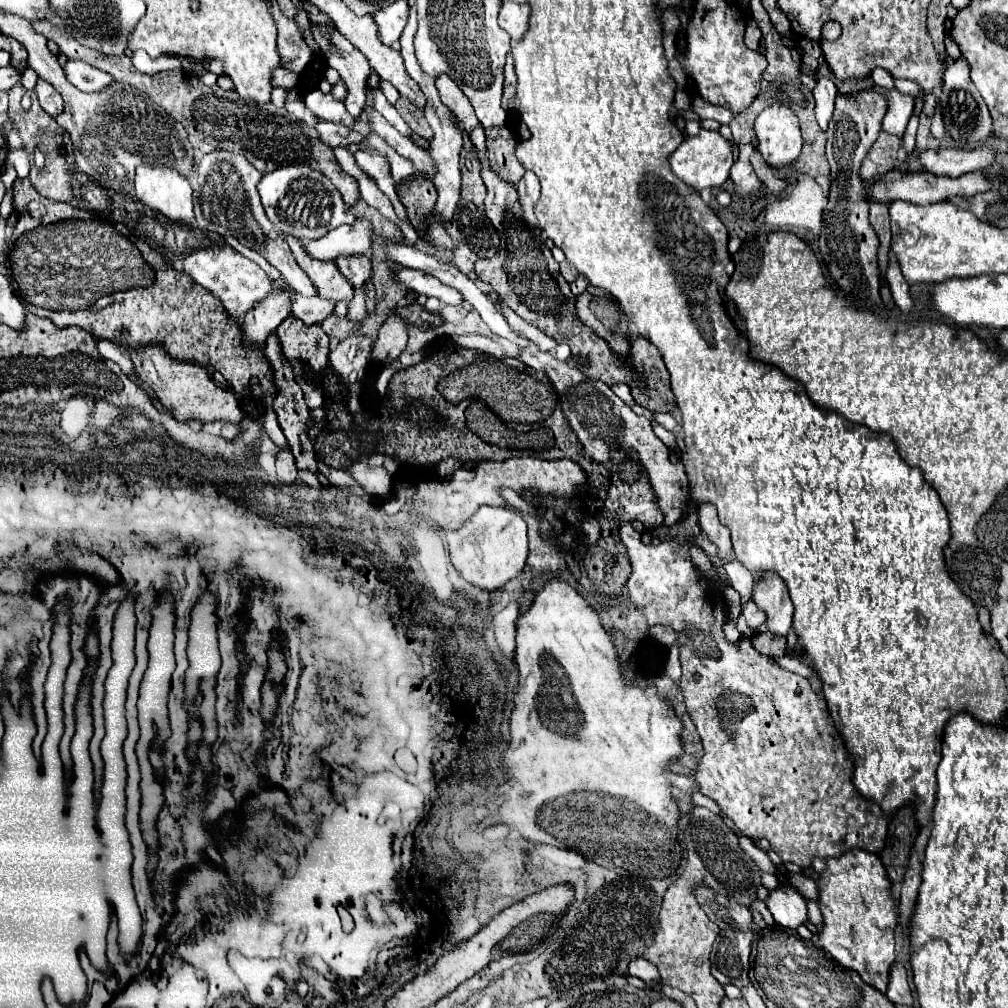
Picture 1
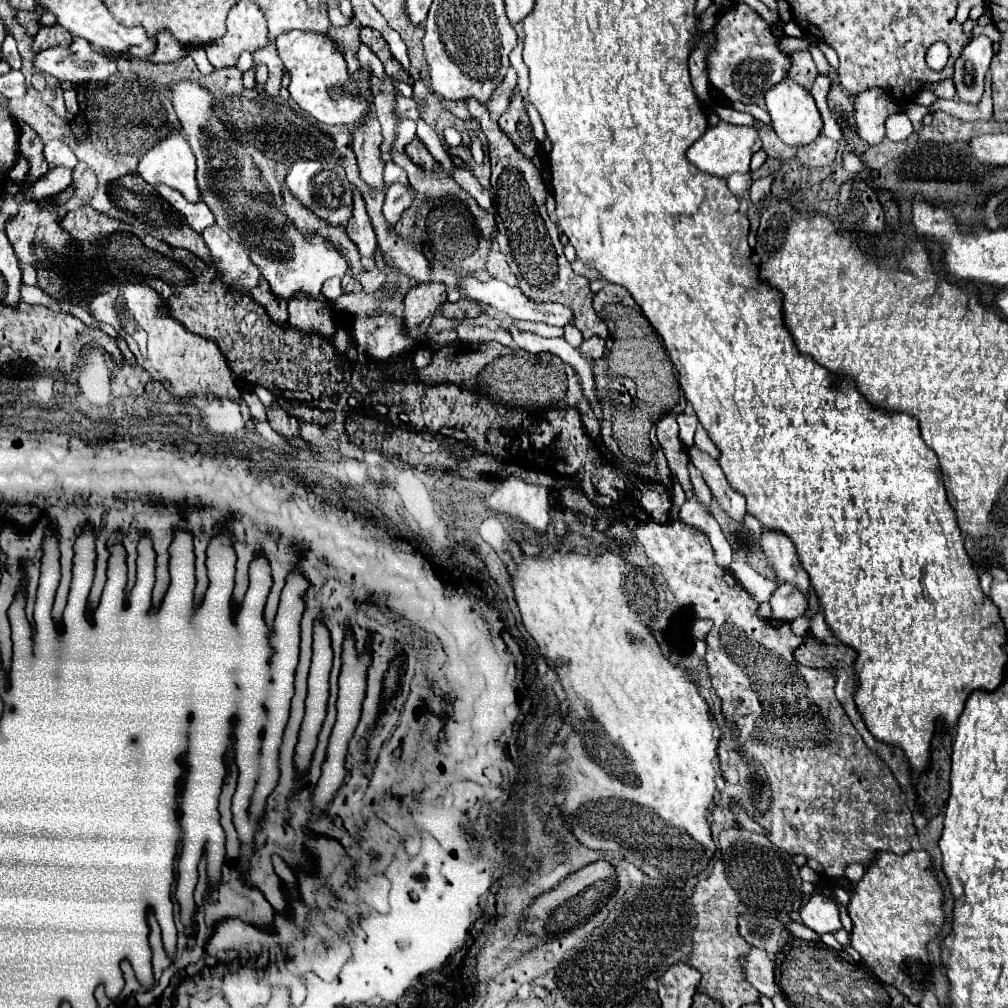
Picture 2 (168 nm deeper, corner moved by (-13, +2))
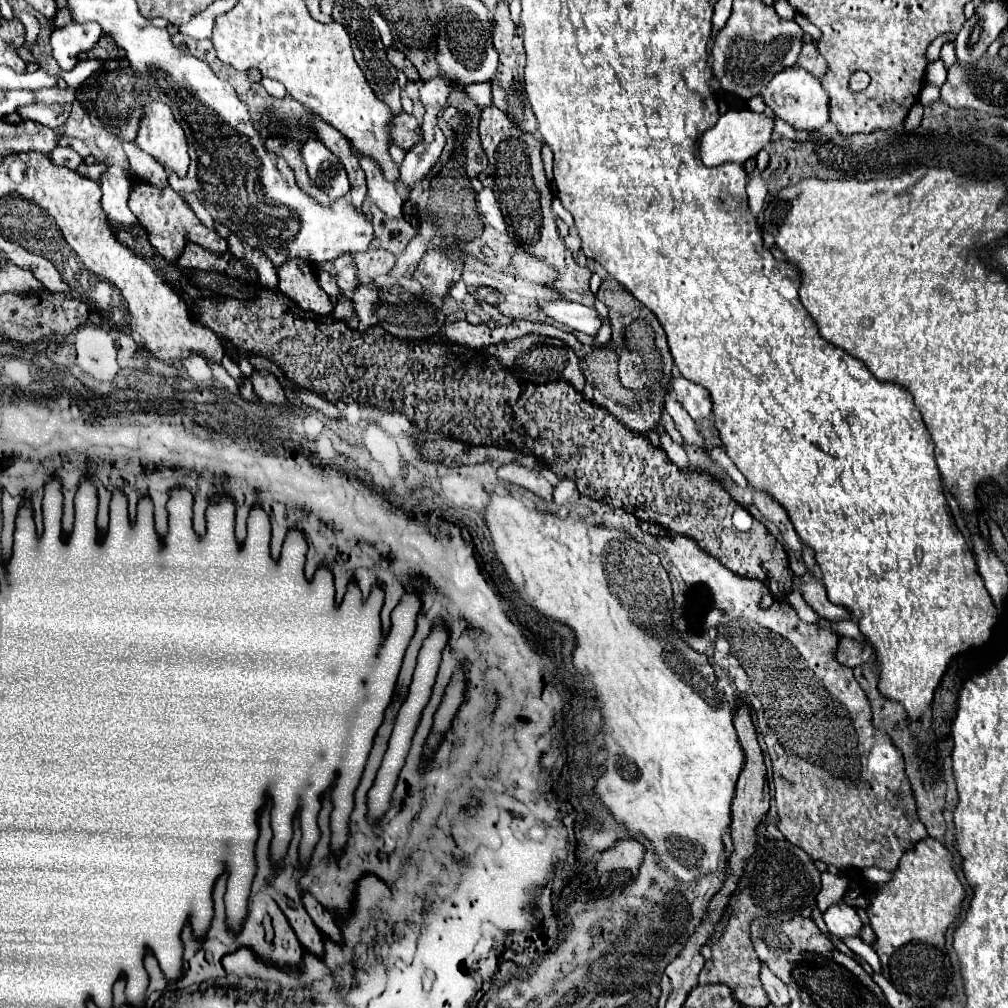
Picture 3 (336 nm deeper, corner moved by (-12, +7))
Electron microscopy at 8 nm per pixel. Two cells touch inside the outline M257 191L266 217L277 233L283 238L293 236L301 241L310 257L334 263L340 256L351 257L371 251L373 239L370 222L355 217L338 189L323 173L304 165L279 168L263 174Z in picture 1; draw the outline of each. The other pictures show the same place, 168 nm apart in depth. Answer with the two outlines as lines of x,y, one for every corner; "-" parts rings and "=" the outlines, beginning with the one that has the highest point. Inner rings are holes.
304,165
283,167
263,174
257,184
257,191
266,217
283,238
293,236
301,242
319,239
340,225
353,225
356,222
357,217
330,179
=
356,218
353,225
340,225
332,229
326,236
304,240
301,245
310,257
334,263
335,259
340,256
351,257
351,255
370,252
371,243
373,239
370,222
363,218

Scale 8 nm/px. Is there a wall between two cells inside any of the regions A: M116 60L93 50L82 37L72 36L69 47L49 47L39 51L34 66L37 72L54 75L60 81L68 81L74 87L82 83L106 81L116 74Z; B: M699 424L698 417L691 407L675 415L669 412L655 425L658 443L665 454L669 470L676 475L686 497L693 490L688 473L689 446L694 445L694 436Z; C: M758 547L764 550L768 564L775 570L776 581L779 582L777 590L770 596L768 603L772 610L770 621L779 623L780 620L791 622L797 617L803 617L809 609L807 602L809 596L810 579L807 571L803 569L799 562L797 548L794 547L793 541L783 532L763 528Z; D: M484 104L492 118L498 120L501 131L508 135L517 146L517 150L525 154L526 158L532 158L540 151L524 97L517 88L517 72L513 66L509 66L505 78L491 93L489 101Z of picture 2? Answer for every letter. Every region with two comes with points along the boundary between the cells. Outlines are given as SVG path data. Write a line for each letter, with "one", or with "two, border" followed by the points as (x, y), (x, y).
A: one
B: two, border (676, 415), (678, 436), (688, 447)
C: two, border (779, 583), (792, 582), (807, 596)
D: two, border (516, 88), (509, 95), (509, 102), (498, 118)

